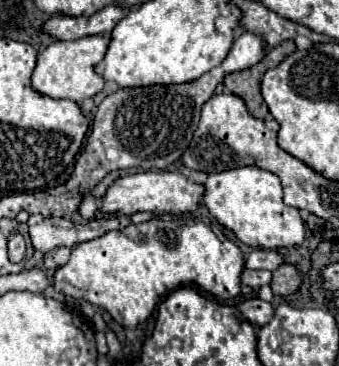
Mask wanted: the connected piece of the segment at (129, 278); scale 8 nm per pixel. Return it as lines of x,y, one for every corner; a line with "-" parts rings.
171,217
153,219
147,223
141,223
133,229
137,235
131,237
125,231
109,231
99,239
79,243
71,251
71,259
65,267
57,267
53,277
53,289
57,293
63,293
73,299
85,297
97,307
103,307
111,313
111,317
121,323
123,327
135,329
139,323
147,321
155,309
155,305
173,289
185,287
185,285
197,285
199,289
207,291
215,299
235,299
241,293
241,273
245,269
245,255
241,249
231,243
227,237
219,237
213,233
213,229
205,223
187,223
187,221
175,221

